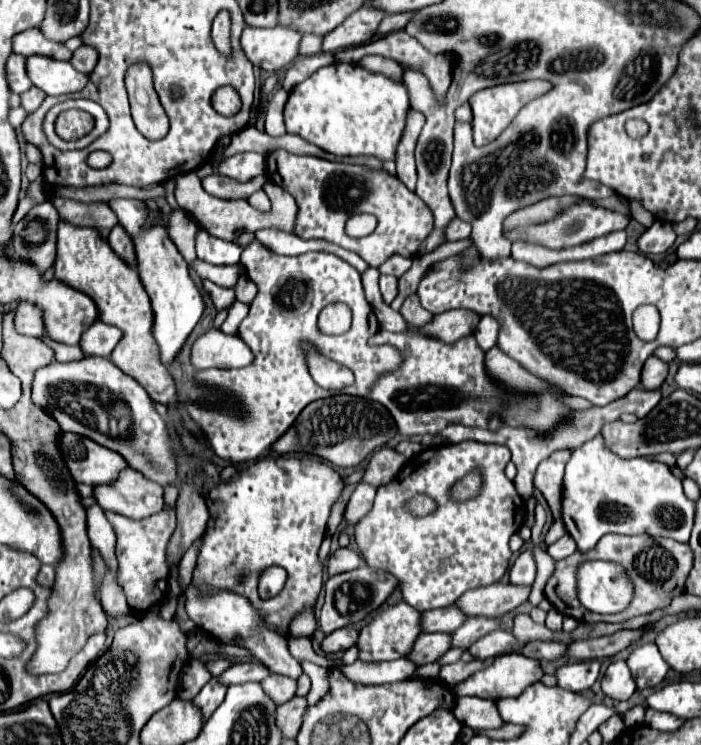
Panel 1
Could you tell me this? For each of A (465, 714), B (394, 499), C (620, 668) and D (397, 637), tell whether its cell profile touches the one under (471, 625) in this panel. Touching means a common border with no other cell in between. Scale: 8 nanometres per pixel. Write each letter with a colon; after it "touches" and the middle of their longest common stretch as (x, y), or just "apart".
A: apart
B: apart
C: apart
D: apart

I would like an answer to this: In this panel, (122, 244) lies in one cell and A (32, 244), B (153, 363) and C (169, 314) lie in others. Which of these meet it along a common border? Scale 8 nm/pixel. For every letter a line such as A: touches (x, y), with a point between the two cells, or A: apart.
A: apart
B: touches (118, 255)
C: touches (133, 242)

